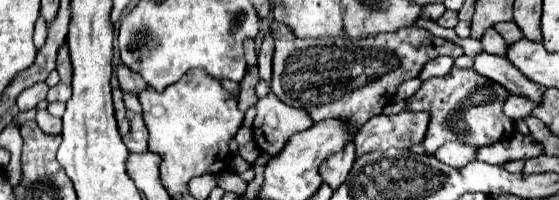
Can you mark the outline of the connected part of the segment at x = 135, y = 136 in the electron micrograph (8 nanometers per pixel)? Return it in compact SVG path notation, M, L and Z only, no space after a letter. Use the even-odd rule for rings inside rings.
M136 116L132 122L130 122L130 132L122 138L124 140L124 144L128 146L128 150L132 150L132 152L146 152L148 150L148 146L146 146L146 142L148 142L148 130L146 130L146 124L144 124L144 120L140 118L140 116Z

